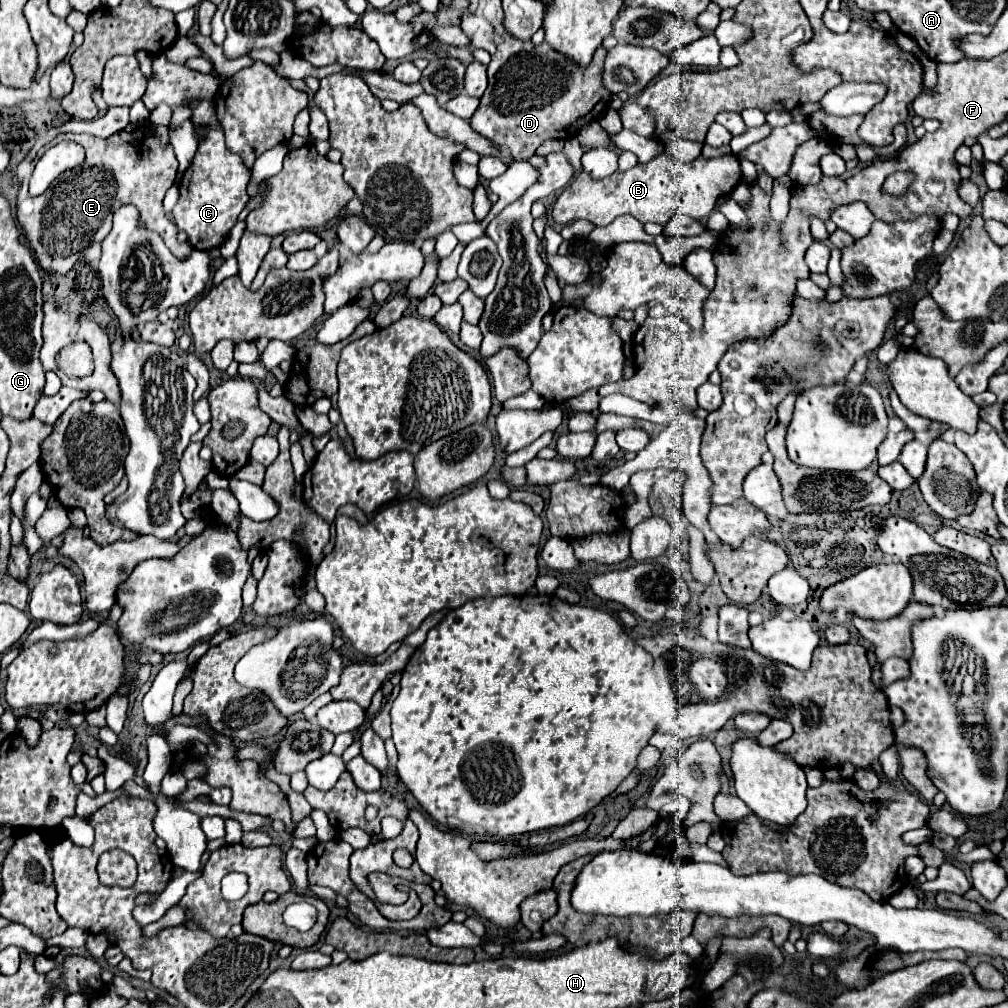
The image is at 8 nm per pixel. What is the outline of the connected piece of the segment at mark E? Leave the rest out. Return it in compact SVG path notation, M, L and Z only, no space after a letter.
M149 124L147 126L137 126L137 130L133 130L133 132L121 130L121 132L109 136L105 140L103 138L95 138L95 136L89 134L59 134L37 152L36 158L39 159L47 148L58 144L65 138L73 142L79 142L85 148L85 152L87 152L85 162L81 164L79 172L77 172L77 168L73 168L69 172L63 172L47 188L47 192L43 192L41 196L29 196L29 178L24 178L21 181L19 200L17 200L19 226L25 230L29 246L35 250L37 260L39 260L39 264L41 264L41 268L45 272L51 272L51 274L69 272L73 268L73 264L81 258L81 252L85 252L93 242L103 240L111 232L113 212L117 208L121 208L123 204L135 204L139 208L143 224L147 228L159 232L173 254L179 254L179 258L185 258L191 252L189 244L179 244L179 240L177 240L177 232L179 230L177 230L175 222L171 222L167 218L167 214L163 212L163 196L173 186L175 176L177 176L177 158L175 158L173 146L159 142L155 138L155 130Z

